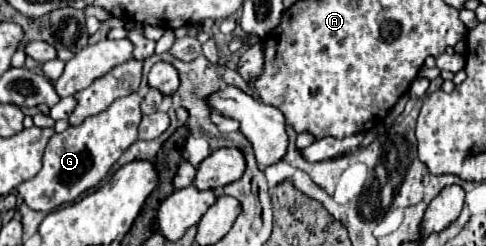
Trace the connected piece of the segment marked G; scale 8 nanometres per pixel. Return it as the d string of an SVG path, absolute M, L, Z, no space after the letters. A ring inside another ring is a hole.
M130 93L116 99L106 111L88 117L78 127L68 127L64 133L52 135L42 157L42 169L36 177L20 183L16 187L18 197L36 211L50 213L52 209L76 201L84 191L96 187L110 171L110 167L120 159L120 155L136 141L136 129L142 119L140 111L142 97Z

